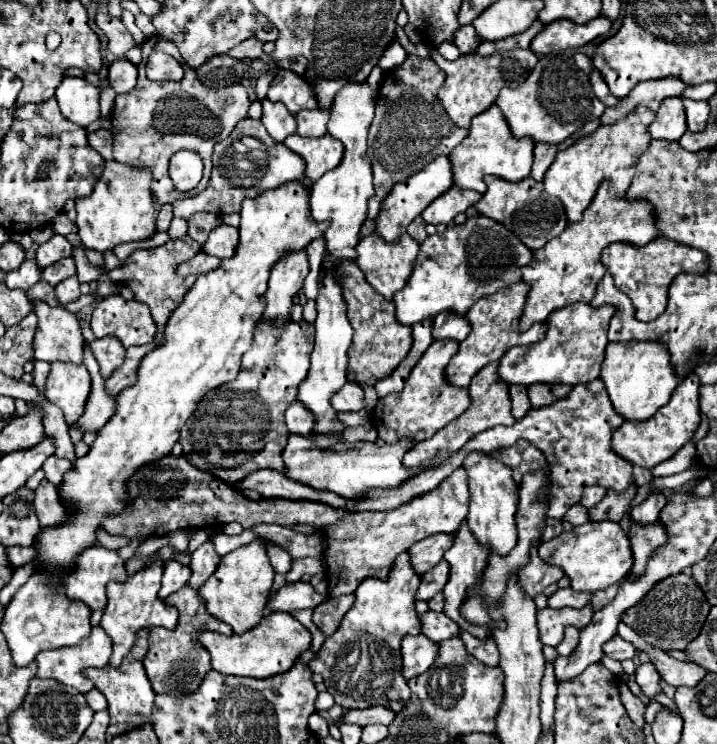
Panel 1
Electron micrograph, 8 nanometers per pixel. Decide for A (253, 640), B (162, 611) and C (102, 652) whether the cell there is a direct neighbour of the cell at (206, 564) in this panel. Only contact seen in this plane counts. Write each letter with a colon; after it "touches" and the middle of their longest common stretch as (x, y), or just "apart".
A: apart
B: apart
C: apart

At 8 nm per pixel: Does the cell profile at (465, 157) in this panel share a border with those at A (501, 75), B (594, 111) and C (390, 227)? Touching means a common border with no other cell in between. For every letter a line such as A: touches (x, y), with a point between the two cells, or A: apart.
A: touches (480, 113)
B: touches (510, 127)
C: touches (451, 170)

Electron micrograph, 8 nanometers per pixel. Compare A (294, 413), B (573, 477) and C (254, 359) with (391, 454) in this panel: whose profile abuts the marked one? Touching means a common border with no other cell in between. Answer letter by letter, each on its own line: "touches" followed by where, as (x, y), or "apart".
A: touches (300, 435)
B: touches (343, 495)
C: touches (283, 452)

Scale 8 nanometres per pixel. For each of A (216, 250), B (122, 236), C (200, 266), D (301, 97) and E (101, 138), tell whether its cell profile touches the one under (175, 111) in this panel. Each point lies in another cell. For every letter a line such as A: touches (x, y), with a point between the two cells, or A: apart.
A: apart
B: touches (141, 168)
C: apart
D: apart
E: touches (112, 146)

